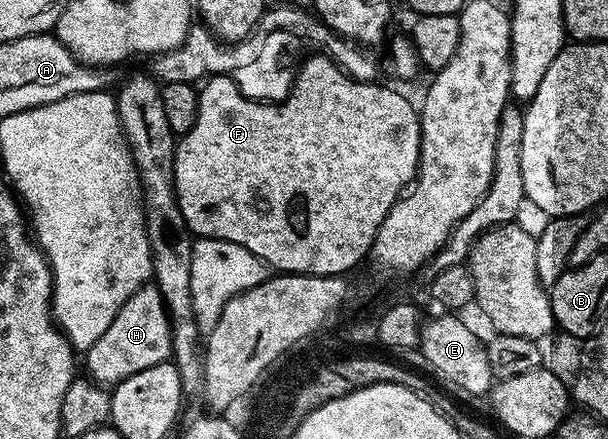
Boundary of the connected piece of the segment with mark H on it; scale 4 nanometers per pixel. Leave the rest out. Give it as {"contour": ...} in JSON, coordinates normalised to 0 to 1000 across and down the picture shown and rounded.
{"contour":[[[253,647],[234,649],[202,692],[199,708],[179,736],[179,754],[160,772],[153,790],[140,797],[143,813],[141,856],[171,882],[197,877],[206,863],[225,854],[225,845],[245,845],[258,827],[281,822],[281,715]]]}

